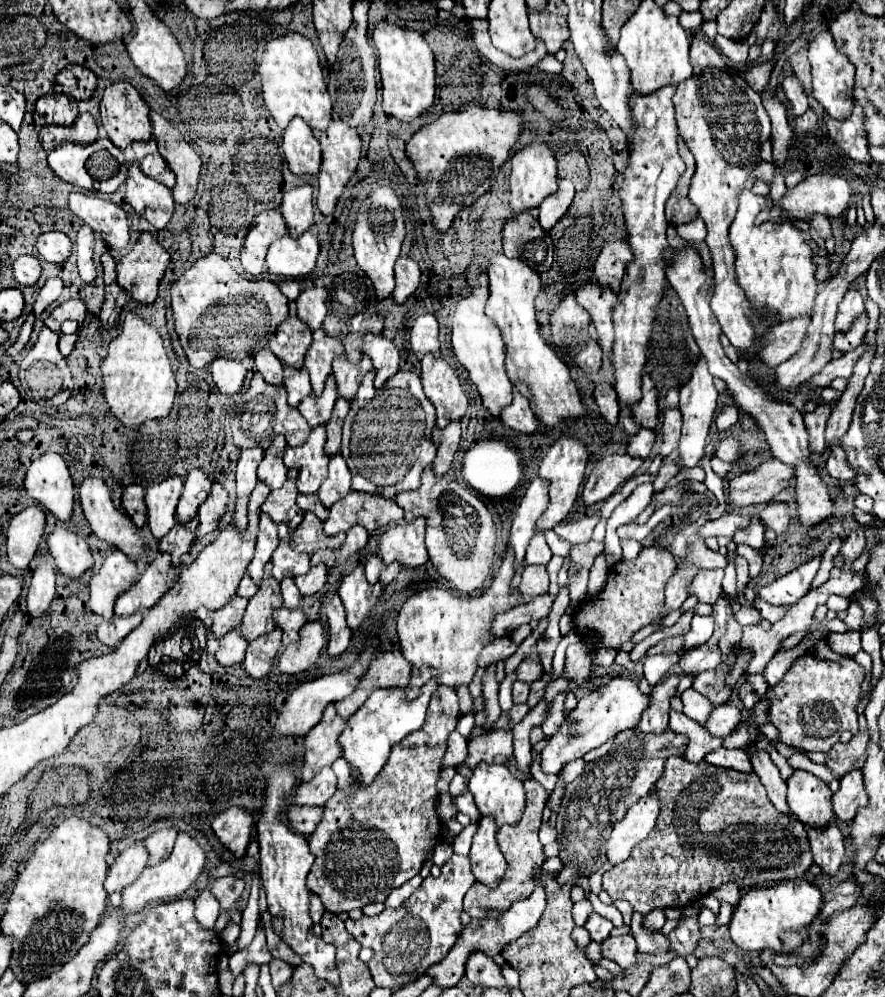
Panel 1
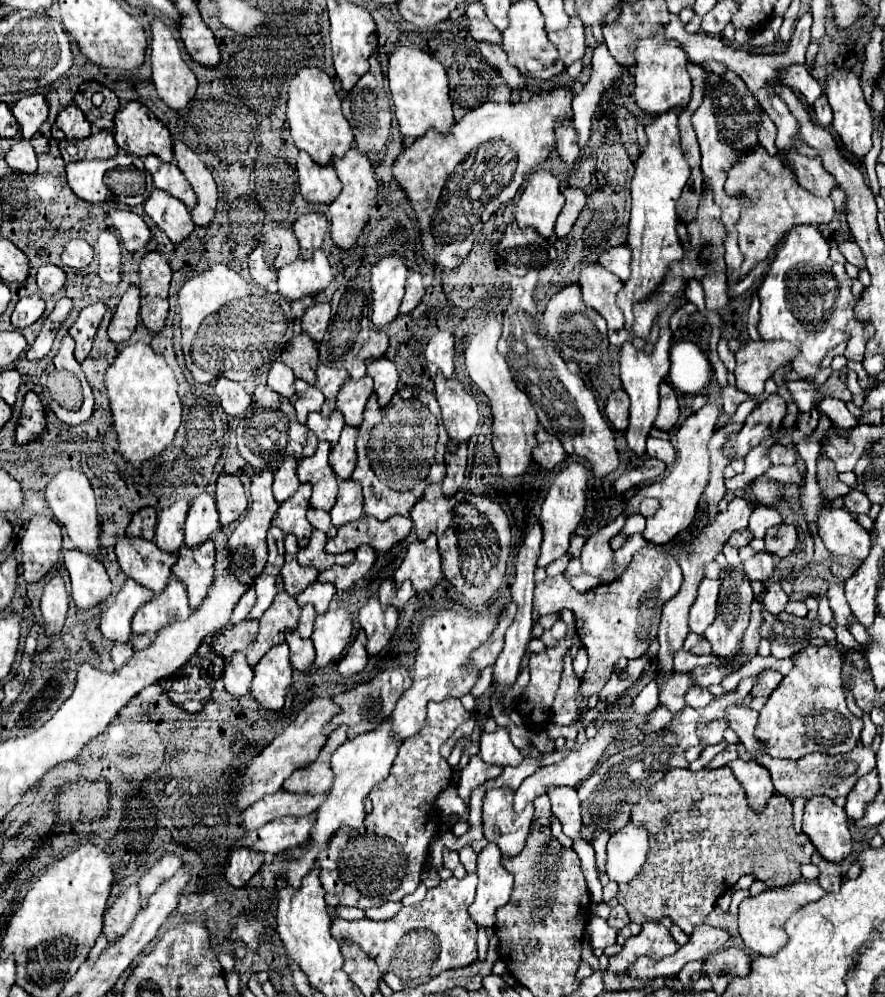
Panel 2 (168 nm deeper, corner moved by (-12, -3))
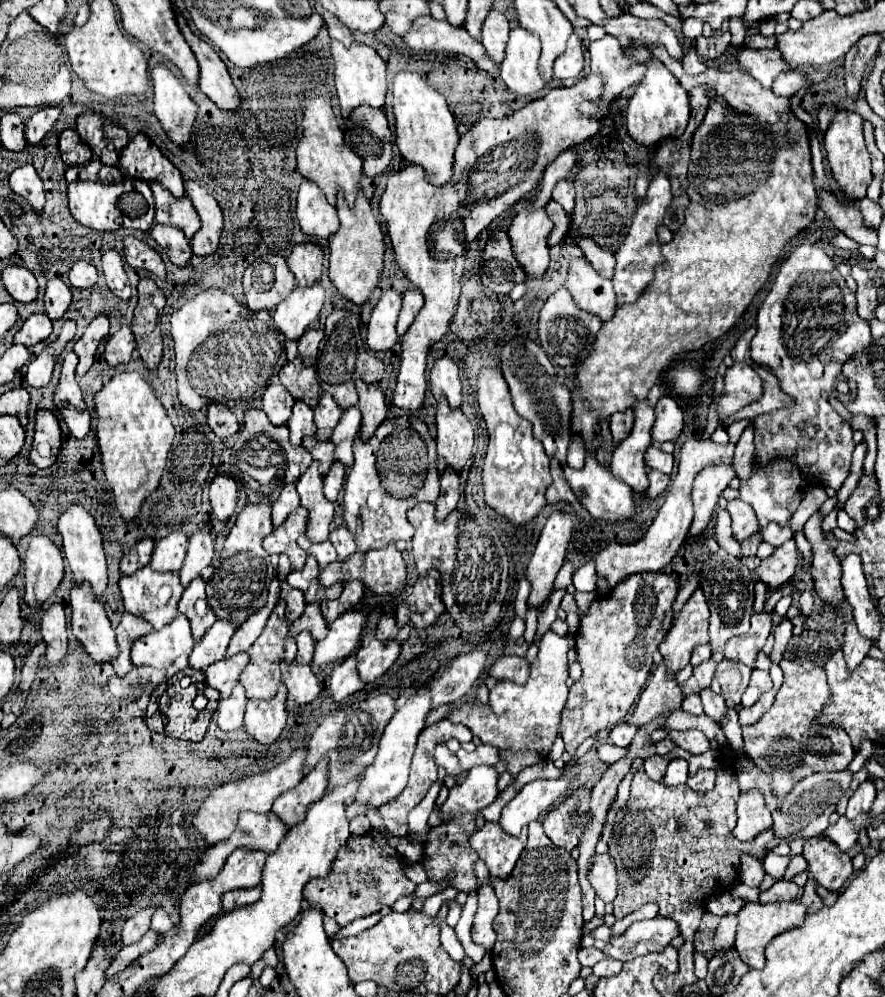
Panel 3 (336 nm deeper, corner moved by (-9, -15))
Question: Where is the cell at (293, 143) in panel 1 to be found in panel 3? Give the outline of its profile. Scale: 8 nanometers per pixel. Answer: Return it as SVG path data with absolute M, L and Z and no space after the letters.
M301 180L297 194L297 220L307 236L317 236L323 240L331 238L339 228L337 210L325 200L321 188L309 180Z

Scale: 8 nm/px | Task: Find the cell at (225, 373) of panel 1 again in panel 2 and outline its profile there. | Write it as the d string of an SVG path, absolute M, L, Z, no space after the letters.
M220 376L216 382L214 382L214 390L216 390L216 396L220 398L220 404L222 408L236 416L236 414L242 414L250 404L252 404L252 398L250 394L244 390L244 386L240 382L234 382L234 380L228 380L226 376Z

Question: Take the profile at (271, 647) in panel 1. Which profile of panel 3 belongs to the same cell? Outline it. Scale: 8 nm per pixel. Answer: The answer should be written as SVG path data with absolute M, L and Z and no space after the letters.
M283 684L279 686L279 692L275 694L273 700L249 700L247 710L245 710L245 730L251 736L251 740L259 744L273 744L279 734L285 728L285 688Z

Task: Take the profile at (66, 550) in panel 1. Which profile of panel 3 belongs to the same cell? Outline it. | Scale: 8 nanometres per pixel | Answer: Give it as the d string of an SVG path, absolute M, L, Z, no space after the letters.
M85 584L71 588L71 630L73 636L85 646L95 664L107 664L117 658L117 642L105 608L99 600L93 600L93 592Z

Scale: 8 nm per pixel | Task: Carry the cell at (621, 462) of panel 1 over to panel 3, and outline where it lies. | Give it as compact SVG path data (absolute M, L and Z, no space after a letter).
M651 470L649 472L649 490L647 490L647 496L649 498L657 498L667 486L669 486L669 476L667 474L661 474L657 470Z

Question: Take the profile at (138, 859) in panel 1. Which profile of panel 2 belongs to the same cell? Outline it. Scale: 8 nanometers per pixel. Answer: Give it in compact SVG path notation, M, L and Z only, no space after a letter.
M138 884L128 886L118 900L112 904L112 908L104 914L104 932L108 936L108 940L114 940L116 936L124 934L128 924L134 920L136 912L140 910L140 890Z

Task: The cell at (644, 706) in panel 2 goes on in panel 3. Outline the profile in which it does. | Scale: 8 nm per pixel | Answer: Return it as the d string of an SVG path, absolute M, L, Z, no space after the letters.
M621 722L621 724L617 724L617 728L613 728L613 730L609 732L609 740L611 740L615 746L623 746L623 748L627 748L627 746L631 744L635 732L637 732L637 728L633 728L631 724Z

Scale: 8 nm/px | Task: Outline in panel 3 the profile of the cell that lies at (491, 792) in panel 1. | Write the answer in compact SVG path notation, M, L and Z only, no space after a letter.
M487 822L471 836L469 844L477 852L477 856L487 864L491 876L507 880L527 844L527 834L509 836L501 832L497 822Z

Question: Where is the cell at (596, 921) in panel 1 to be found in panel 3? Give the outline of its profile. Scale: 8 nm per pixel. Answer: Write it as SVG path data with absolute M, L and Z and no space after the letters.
M581 948L579 950L579 964L581 966L595 966L599 960L603 960L605 958L605 954L601 952L601 950L597 950L597 948Z

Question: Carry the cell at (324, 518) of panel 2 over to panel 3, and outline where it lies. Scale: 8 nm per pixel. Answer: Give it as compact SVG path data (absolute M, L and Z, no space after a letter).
M305 534L299 536L299 546L309 554L309 556L315 556L319 568L323 570L327 564L331 564L333 560L337 560L337 552L333 548L333 544L329 540L321 542L321 544L313 544Z

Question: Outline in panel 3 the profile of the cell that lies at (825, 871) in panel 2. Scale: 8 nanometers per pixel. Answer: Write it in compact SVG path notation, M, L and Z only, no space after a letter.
M809 878L807 884L805 884L805 888L803 888L803 896L801 896L801 904L807 906L807 912L819 912L823 908L823 902L815 894L813 886L815 886L815 882L813 882L813 878Z

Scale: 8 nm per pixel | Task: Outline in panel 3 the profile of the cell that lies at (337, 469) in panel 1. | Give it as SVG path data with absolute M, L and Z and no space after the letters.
M345 526L333 528L329 540L333 542L333 546L335 546L337 554L339 554L339 560L345 560L347 556L351 556L351 554L357 552L357 544L355 544L353 536L349 536L349 530Z

